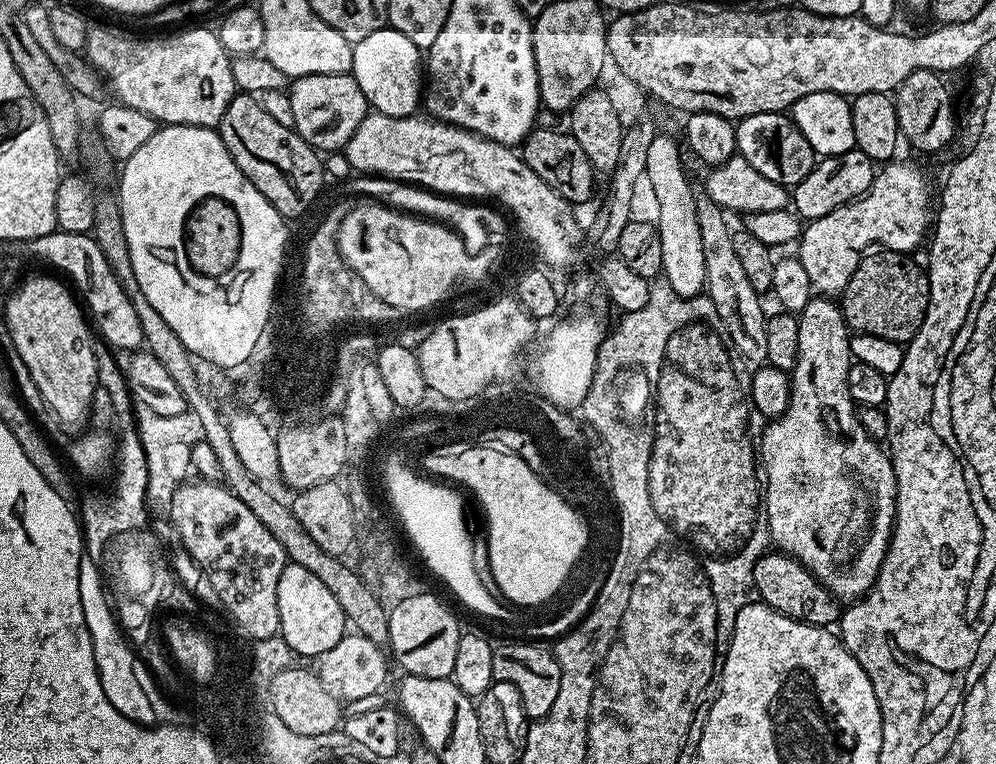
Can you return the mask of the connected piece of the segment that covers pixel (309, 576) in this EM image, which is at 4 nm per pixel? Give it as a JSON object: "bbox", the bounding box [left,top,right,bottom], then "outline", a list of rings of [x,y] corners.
{"bbox":[278,563,346,658],"outline":[[[285,563],[282,578],[278,578],[279,635],[284,637],[290,650],[297,656],[321,658],[345,636],[346,621],[342,606],[338,604],[329,587],[305,567]]]}

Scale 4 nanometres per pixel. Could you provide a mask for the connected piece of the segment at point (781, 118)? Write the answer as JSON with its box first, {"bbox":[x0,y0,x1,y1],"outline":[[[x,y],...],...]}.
{"bbox":[736,112,817,188],"outline":[[[767,112],[747,116],[736,124],[736,149],[750,166],[772,182],[787,188],[802,182],[816,165],[817,155],[787,113]]]}

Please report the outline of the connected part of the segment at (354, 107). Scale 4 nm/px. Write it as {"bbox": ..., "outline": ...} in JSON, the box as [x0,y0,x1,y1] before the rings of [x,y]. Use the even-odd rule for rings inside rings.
{"bbox":[287,74,370,154],"outline":[[[310,74],[297,76],[287,89],[288,108],[292,111],[291,127],[321,154],[340,152],[358,130],[370,107],[351,74]]]}

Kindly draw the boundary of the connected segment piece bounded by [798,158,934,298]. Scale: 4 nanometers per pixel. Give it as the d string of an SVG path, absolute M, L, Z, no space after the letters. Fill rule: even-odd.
M900 159L885 163L877 171L865 196L803 225L798 259L810 278L813 293L824 298L839 297L860 260L877 246L884 250L912 250L923 240L925 243L934 220L934 188L932 192L927 174L918 165Z

